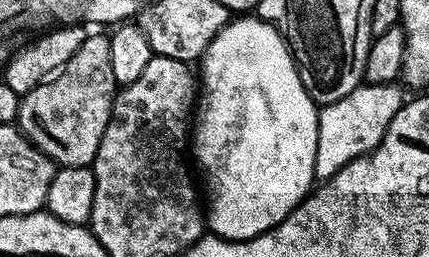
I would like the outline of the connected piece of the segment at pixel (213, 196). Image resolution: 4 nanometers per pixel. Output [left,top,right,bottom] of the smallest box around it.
[189,18,319,239]

